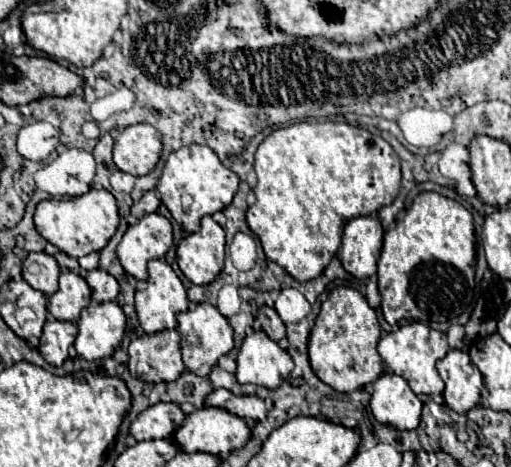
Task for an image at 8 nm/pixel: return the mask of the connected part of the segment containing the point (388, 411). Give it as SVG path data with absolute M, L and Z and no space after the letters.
M385 372L377 378L371 396L371 412L381 424L397 430L415 430L421 422L421 408L423 402L401 376Z

